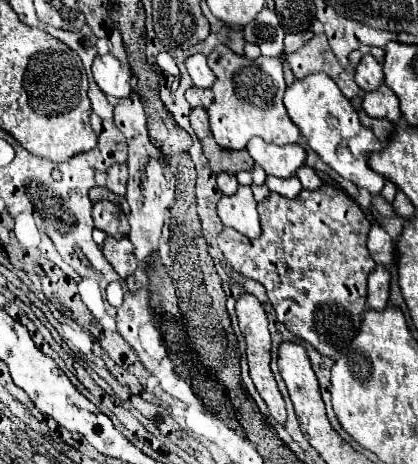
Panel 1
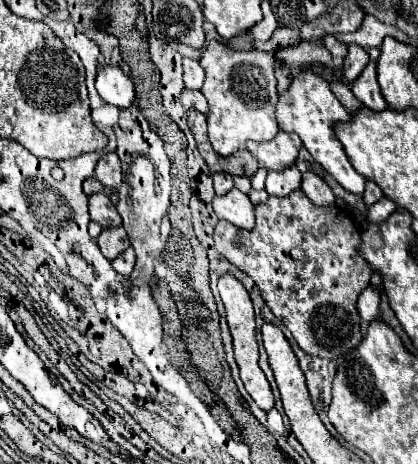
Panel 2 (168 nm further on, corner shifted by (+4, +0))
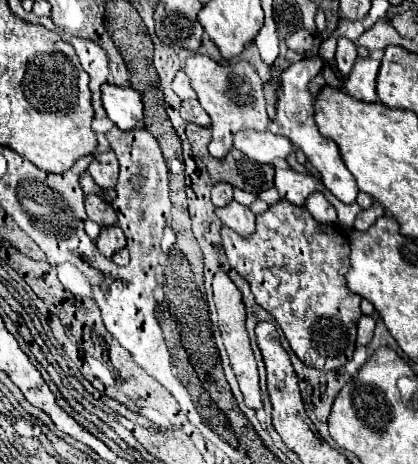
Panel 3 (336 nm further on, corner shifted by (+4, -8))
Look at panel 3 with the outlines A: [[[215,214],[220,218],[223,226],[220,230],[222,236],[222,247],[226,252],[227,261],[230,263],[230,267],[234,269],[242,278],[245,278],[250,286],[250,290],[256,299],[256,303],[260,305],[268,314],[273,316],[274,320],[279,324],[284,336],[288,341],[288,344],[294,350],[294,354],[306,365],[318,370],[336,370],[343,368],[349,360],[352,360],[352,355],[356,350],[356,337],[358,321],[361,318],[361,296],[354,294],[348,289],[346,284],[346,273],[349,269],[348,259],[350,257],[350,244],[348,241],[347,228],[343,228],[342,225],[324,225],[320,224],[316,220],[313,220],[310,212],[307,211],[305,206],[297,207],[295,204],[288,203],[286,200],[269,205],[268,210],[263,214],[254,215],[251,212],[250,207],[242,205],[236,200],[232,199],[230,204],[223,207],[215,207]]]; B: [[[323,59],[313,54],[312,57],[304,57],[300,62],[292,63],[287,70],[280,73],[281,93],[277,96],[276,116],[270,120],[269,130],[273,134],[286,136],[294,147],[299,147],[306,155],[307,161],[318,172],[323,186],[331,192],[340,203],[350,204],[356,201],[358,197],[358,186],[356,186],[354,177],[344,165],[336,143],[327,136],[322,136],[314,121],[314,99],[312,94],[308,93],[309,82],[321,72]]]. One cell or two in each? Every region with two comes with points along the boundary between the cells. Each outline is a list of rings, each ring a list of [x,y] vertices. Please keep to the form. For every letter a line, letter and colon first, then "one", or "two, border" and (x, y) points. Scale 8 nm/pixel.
A: two, border (255, 215), (254, 230), (247, 236), (242, 236), (227, 225), (223, 225)
B: one

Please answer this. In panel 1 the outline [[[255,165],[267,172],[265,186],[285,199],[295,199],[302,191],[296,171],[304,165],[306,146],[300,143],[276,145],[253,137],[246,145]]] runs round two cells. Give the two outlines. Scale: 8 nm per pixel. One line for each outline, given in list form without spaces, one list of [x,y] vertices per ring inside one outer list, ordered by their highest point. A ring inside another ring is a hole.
[[[253,137],[246,145],[255,165],[260,166],[269,176],[288,178],[304,165],[306,146],[300,143],[276,145],[266,143],[260,137]]]
[[[296,175],[288,178],[278,178],[276,176],[269,176],[266,179],[265,186],[268,186],[271,192],[277,192],[285,199],[295,199],[302,191],[302,183]]]

